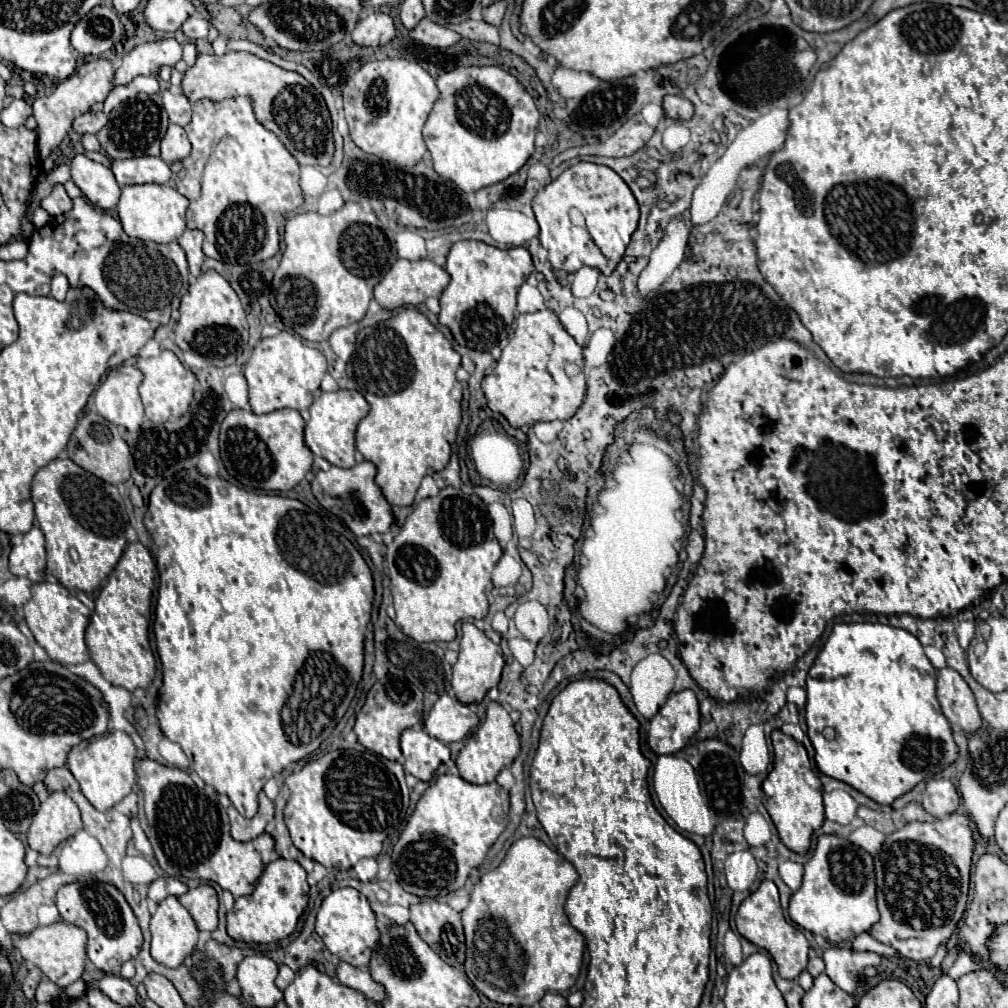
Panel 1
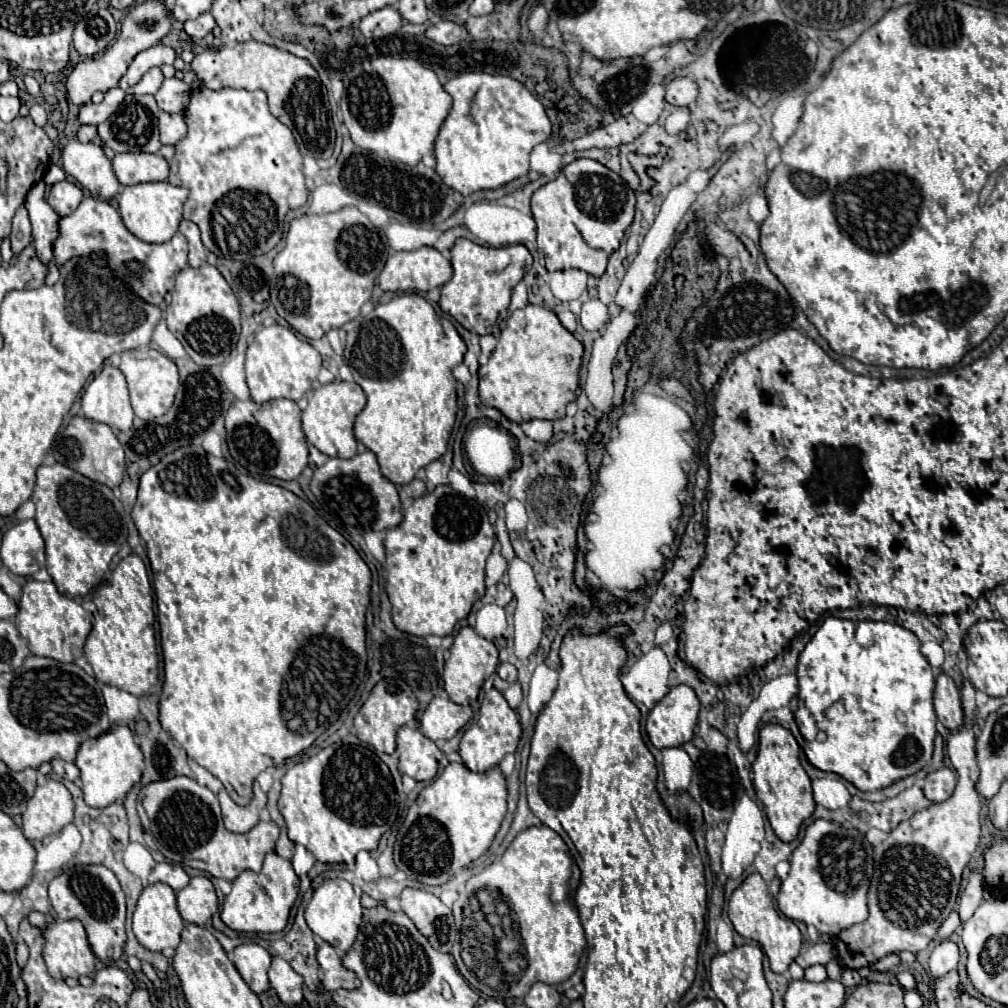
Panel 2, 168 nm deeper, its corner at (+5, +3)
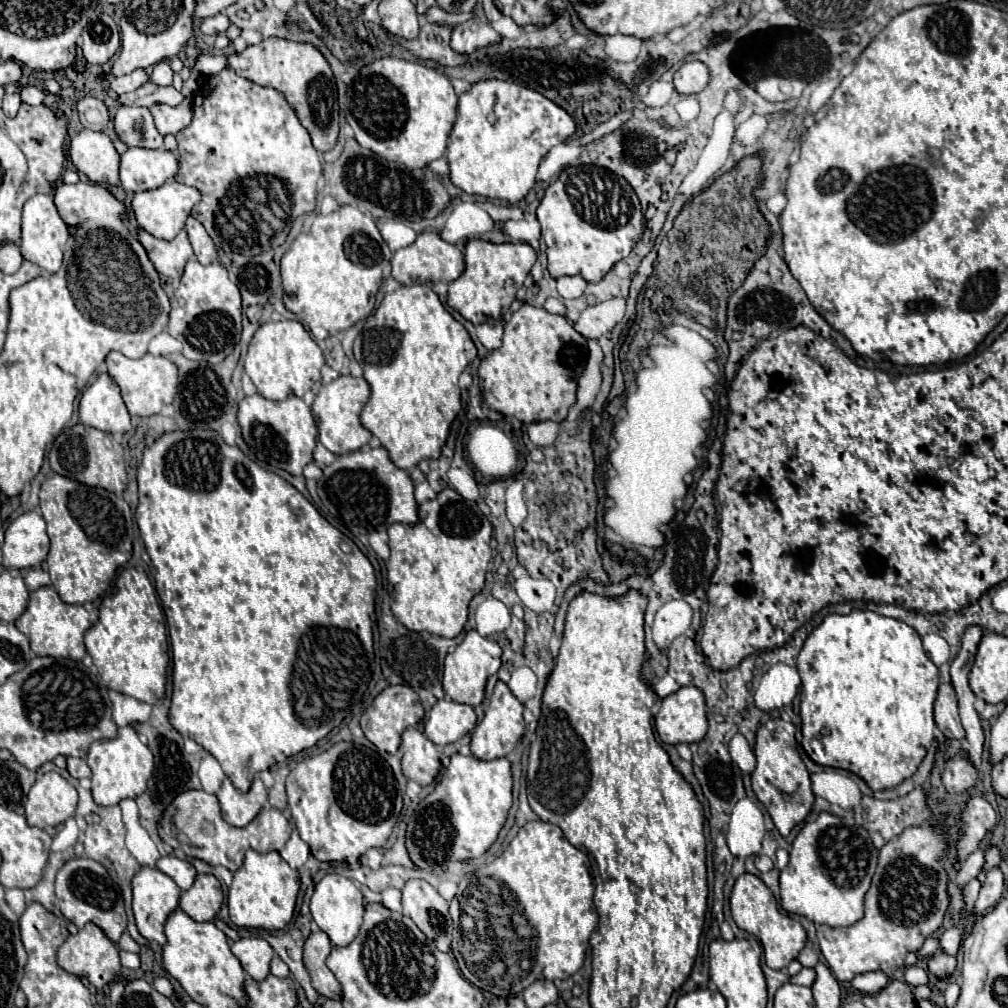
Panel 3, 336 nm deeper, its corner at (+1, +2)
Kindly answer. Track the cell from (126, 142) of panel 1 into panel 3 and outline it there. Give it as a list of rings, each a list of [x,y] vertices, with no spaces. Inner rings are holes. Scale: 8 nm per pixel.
[[[122,106],[114,116],[114,130],[128,146],[162,148],[162,134],[158,134],[148,108]]]

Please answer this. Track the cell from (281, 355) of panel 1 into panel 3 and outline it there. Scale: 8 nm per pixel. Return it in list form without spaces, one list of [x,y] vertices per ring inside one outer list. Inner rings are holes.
[[[298,320],[264,322],[256,330],[248,346],[248,354],[244,358],[246,374],[256,384],[258,392],[270,400],[282,400],[290,394],[304,396],[314,386],[314,382],[320,380],[322,366],[324,366],[322,350]]]

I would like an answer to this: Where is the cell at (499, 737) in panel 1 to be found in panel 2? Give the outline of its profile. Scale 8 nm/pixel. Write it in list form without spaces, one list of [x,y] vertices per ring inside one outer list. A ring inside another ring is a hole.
[[[490,689],[490,691],[486,691],[484,701],[480,705],[478,721],[472,723],[472,727],[468,727],[466,733],[462,735],[458,753],[462,757],[462,763],[470,771],[484,773],[484,771],[496,767],[506,753],[514,753],[518,747],[518,739],[520,739],[520,723],[518,723],[516,711],[510,709],[510,705],[506,703],[506,699],[502,697],[500,691]]]

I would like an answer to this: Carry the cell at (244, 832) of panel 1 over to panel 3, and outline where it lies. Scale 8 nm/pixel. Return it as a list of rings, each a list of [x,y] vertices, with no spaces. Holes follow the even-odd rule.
[[[226,778],[222,784],[222,790],[218,792],[218,800],[220,800],[222,816],[228,824],[246,826],[264,808],[264,804],[268,800],[268,792],[260,780],[254,780],[248,792],[240,792]]]

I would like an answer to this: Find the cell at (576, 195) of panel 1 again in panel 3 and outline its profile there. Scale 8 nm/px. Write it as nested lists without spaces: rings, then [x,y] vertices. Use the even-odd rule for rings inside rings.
[[[596,166],[564,168],[560,172],[558,180],[546,188],[544,200],[538,206],[538,222],[542,226],[542,236],[546,242],[547,270],[550,272],[550,276],[552,278],[582,276],[586,282],[600,282],[594,278],[602,278],[618,260],[626,258],[632,252],[636,238],[642,234],[642,218],[644,216],[640,210],[638,196],[624,178],[612,174],[604,168],[596,168]],[[576,206],[594,206],[594,226],[590,232],[586,232],[586,228],[584,228],[586,221],[578,218]]]

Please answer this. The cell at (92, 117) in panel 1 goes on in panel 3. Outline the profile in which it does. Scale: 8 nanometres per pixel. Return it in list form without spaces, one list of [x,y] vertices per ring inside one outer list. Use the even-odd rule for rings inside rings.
[[[148,80],[134,92],[128,92],[118,98],[118,102],[124,106],[154,106],[154,104],[178,106],[182,100],[184,100],[182,92],[178,92],[174,86],[156,86],[152,80]]]

